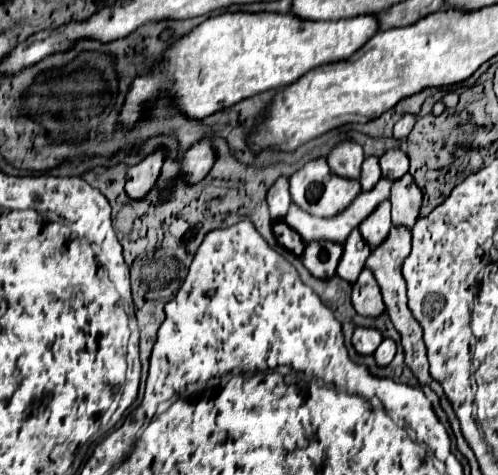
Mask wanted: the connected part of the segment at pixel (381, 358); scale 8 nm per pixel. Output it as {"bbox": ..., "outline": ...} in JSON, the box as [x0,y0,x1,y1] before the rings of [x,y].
{"bbox":[375,340,395,366],"outline":[[[383,340],[381,344],[379,344],[379,348],[375,350],[375,362],[377,362],[377,366],[387,366],[391,360],[393,360],[393,356],[395,356],[395,342],[393,340]]]}

